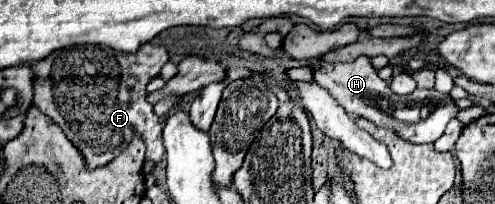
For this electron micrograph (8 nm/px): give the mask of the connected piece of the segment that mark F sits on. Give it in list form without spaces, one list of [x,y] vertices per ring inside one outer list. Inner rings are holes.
[[[95,44],[63,48],[31,64],[37,74],[33,102],[83,152],[87,168],[111,162],[135,134],[145,138],[147,160],[159,162],[163,156],[163,124],[147,102],[145,88],[149,80],[159,76],[165,62],[169,62],[169,52],[153,44],[143,44],[135,54],[121,54]]]

